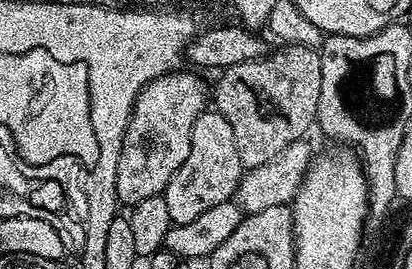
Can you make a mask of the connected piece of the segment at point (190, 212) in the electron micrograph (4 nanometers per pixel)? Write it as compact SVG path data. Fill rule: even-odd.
M217 109L202 111L200 117L196 117L196 125L192 125L192 145L188 149L188 158L184 160L184 165L180 165L180 169L176 169L164 192L171 224L187 223L200 217L200 213L207 209L231 202L243 174L232 125L228 125L226 118Z

